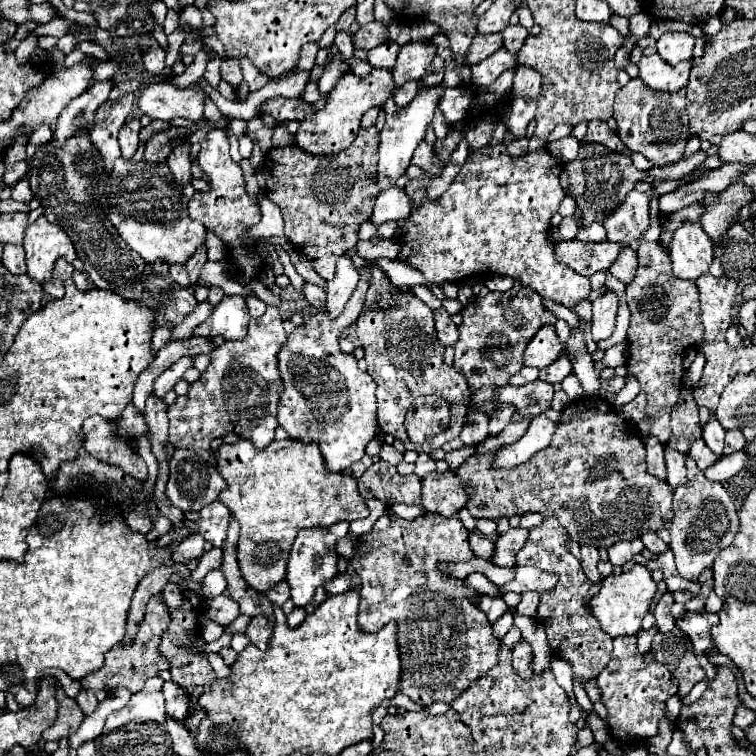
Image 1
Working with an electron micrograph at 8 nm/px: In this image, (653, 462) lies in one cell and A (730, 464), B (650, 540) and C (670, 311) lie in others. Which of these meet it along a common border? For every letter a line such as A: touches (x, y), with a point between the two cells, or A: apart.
A: apart
B: apart
C: touches (657, 439)

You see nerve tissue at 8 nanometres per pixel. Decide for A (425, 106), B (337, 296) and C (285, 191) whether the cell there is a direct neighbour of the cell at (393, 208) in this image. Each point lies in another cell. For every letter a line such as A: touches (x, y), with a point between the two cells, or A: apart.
A: touches (387, 188)
B: apart
C: touches (374, 205)

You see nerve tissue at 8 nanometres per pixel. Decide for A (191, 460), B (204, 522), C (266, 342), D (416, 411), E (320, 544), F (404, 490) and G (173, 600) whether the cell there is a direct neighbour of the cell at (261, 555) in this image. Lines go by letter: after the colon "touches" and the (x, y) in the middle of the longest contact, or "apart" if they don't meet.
A: touches (222, 490)
B: touches (226, 507)
C: touches (259, 448)
D: apart
E: touches (297, 534)
F: touches (358, 491)
G: apart

